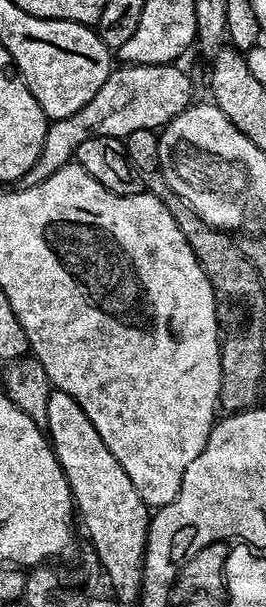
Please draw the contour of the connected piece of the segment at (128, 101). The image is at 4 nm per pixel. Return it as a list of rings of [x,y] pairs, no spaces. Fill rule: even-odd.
[[[125,64],[110,71],[107,82],[99,86],[99,94],[75,114],[62,120],[54,120],[46,127],[43,150],[19,181],[20,187],[30,188],[55,174],[64,164],[70,163],[77,155],[77,148],[87,138],[115,136],[123,138],[135,134],[135,130],[152,128],[160,130],[175,119],[178,114],[194,103],[193,84],[183,69],[171,64]]]

